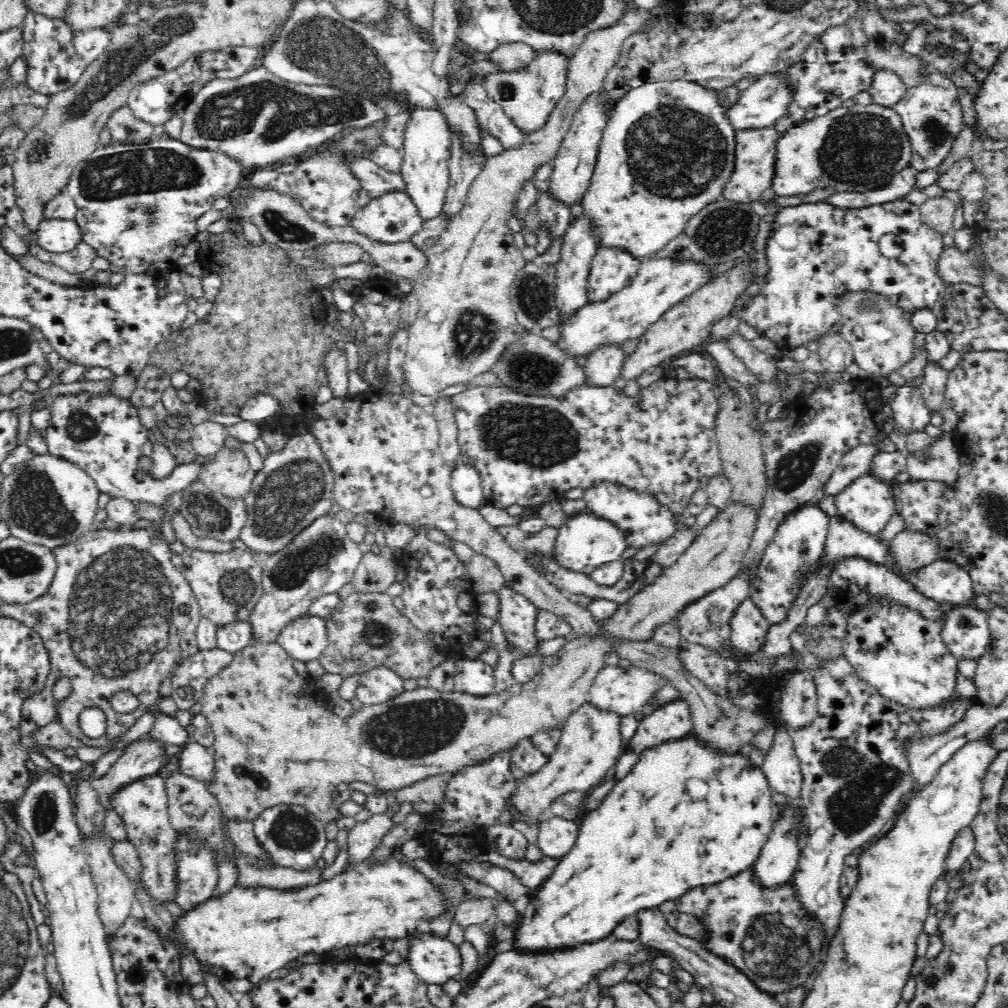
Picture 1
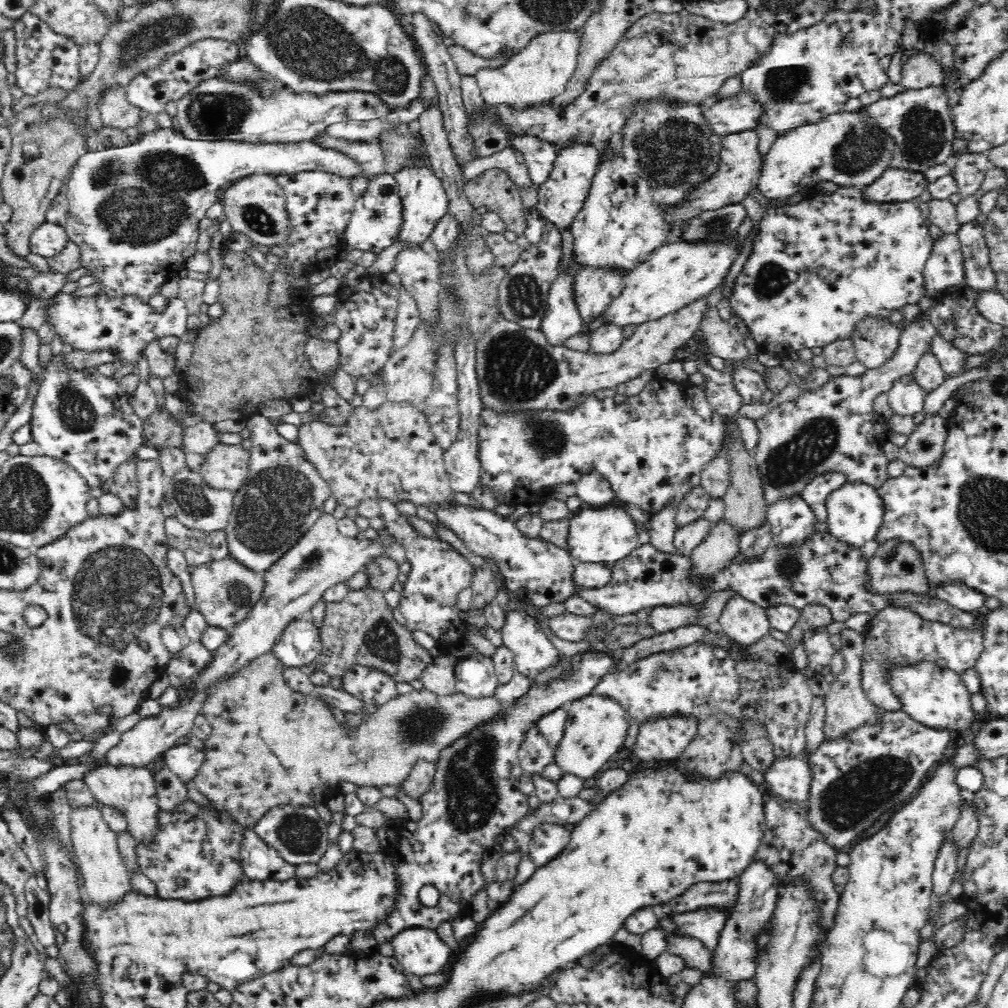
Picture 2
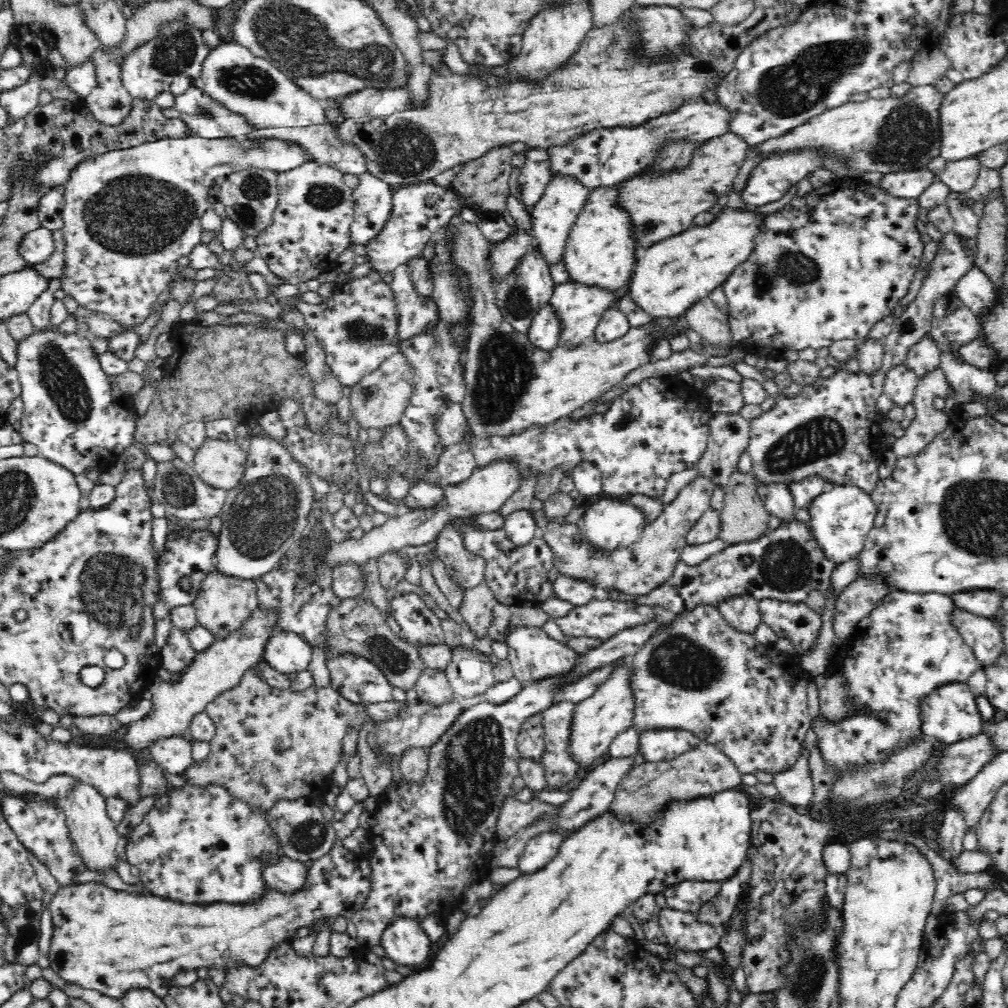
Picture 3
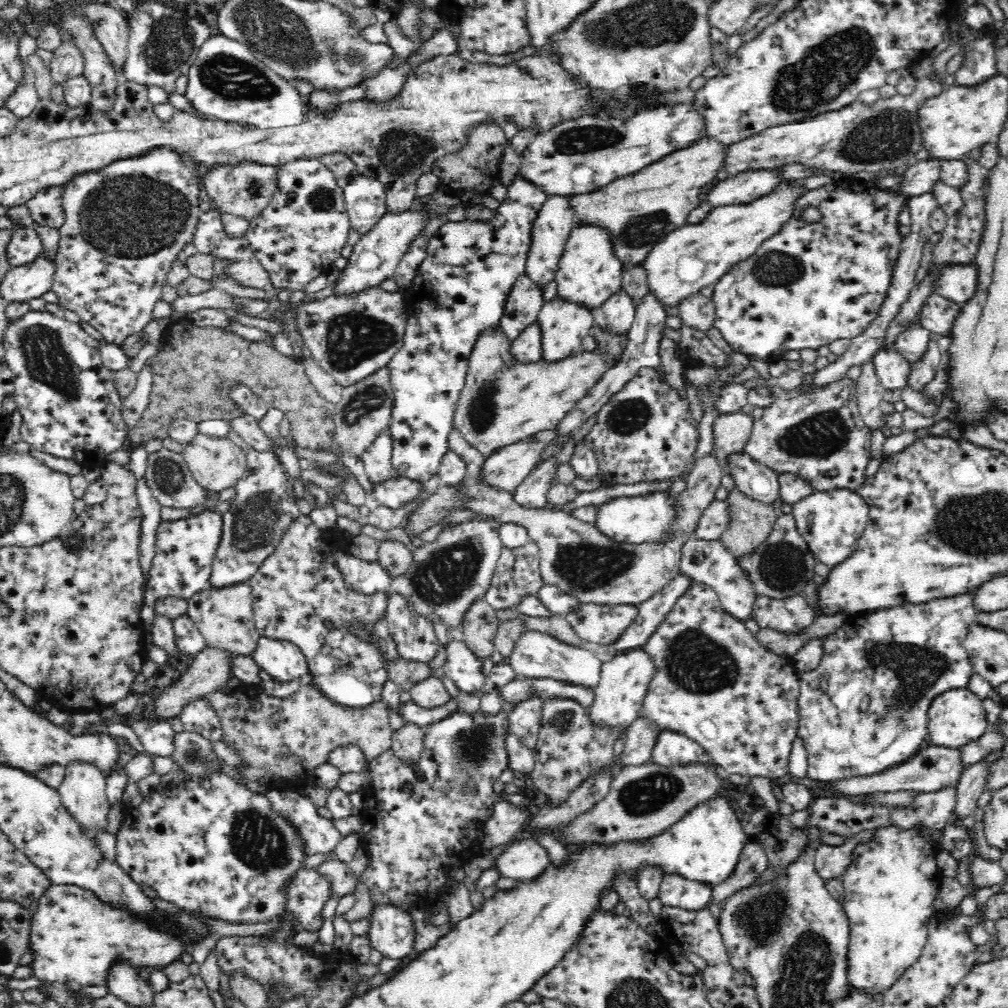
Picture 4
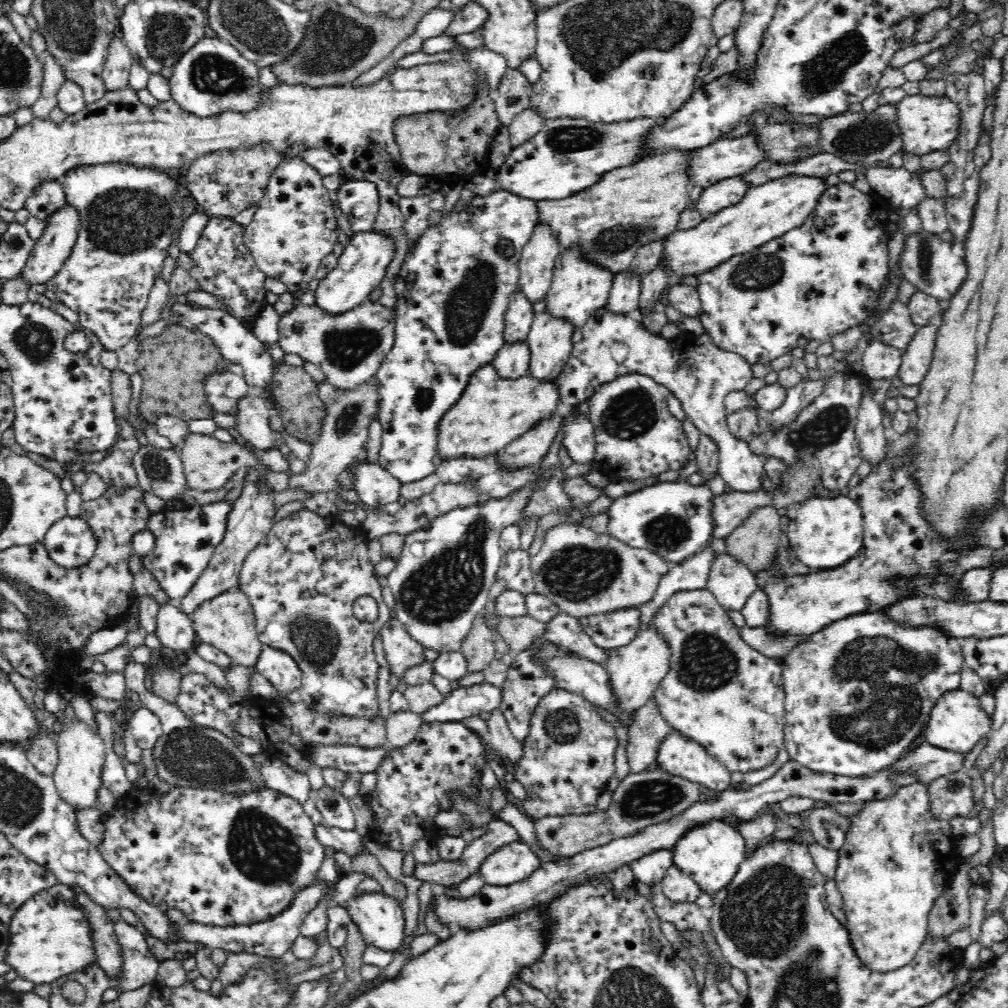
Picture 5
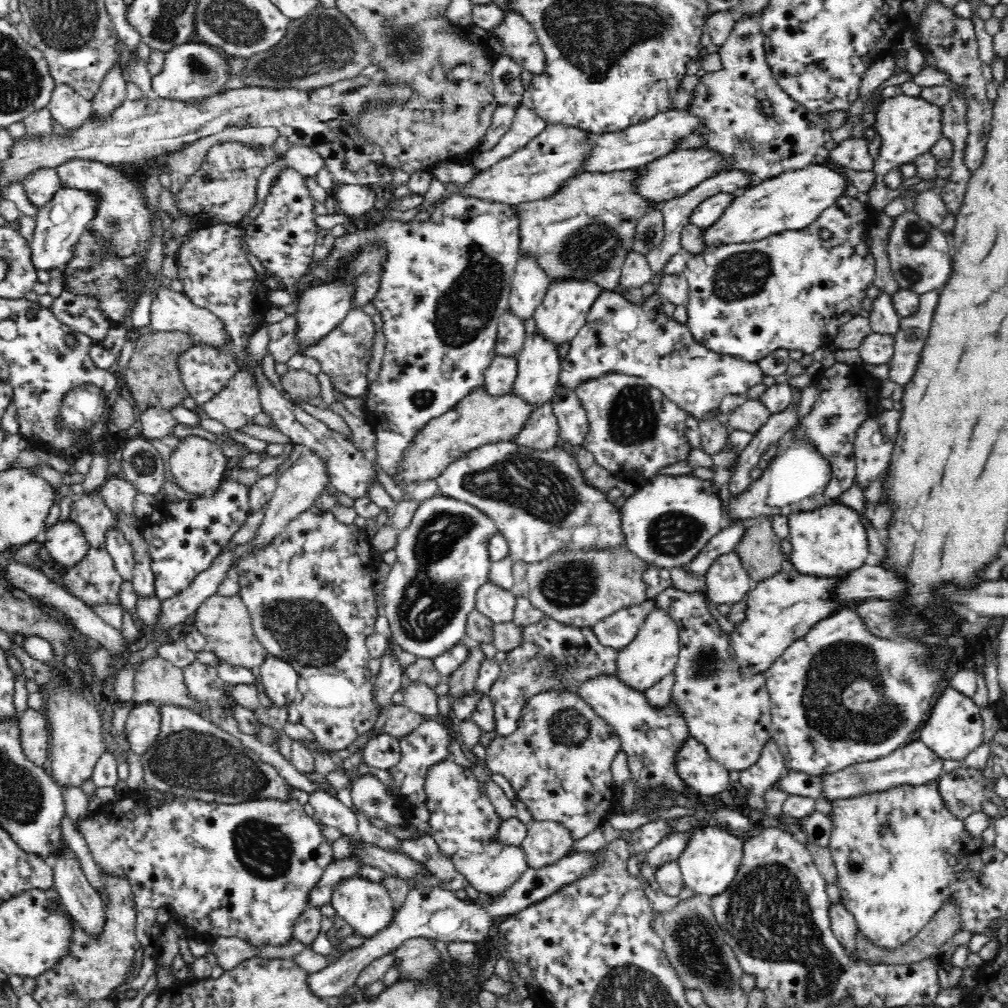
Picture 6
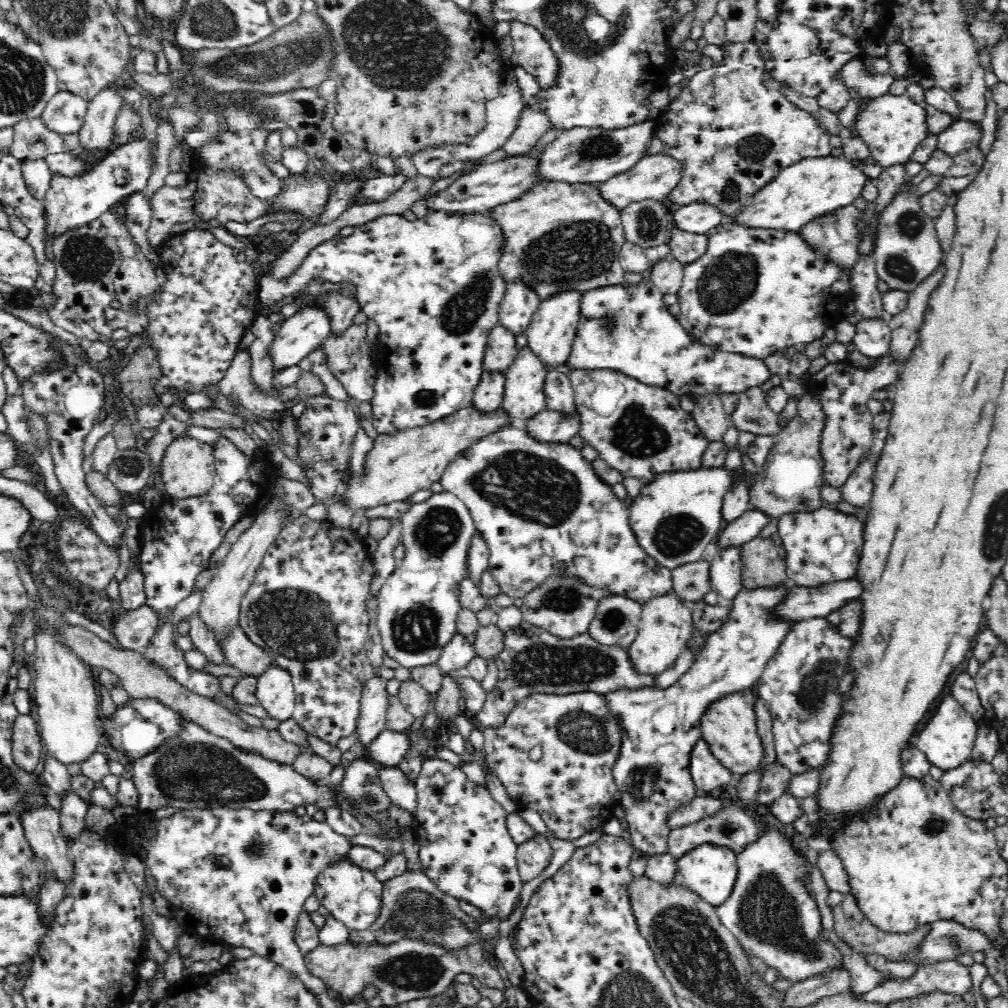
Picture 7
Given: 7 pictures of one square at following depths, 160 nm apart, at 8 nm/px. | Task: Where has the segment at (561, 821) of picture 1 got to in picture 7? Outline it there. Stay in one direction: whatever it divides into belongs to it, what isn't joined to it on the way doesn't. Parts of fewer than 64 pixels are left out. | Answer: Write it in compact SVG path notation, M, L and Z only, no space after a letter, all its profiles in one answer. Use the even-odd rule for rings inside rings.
M431 756L423 762L422 772L414 785L418 801L414 836L420 846L425 875L441 892L476 906L490 917L506 919L518 904L524 884L517 863L517 845L506 827L506 810L494 800L487 788L472 782L460 766L440 758Z

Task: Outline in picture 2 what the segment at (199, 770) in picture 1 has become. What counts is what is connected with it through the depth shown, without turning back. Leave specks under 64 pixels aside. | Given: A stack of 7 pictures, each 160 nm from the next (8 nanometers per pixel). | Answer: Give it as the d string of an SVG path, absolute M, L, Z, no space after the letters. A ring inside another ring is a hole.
M188 744L175 745L163 755L166 766L183 781L196 778L198 770L206 762L205 750Z

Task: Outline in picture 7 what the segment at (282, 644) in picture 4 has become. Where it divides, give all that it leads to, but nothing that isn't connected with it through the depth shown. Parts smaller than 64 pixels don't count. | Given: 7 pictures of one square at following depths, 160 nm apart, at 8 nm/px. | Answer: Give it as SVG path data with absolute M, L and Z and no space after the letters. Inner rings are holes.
M272 662L257 676L256 697L270 717L279 721L290 719L296 704L290 671Z

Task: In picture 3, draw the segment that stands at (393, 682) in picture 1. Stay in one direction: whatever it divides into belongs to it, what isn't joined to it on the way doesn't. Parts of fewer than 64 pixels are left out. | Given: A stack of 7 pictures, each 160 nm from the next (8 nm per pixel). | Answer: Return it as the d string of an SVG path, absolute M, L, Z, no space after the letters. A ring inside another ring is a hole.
M353 654L326 659L330 686L353 703L378 703L392 701L392 683L369 660Z

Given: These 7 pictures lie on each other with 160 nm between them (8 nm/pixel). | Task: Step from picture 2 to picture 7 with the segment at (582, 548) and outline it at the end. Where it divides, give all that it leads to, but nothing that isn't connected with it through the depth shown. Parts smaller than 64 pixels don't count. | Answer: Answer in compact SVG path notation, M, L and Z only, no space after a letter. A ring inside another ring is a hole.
M702 467L697 470L666 472L654 478L654 481L648 485L643 485L640 494L633 498L632 503L627 507L629 523L637 544L651 560L670 570L701 560L704 548L713 542L722 526L723 496L732 486L734 478L736 478L735 470Z

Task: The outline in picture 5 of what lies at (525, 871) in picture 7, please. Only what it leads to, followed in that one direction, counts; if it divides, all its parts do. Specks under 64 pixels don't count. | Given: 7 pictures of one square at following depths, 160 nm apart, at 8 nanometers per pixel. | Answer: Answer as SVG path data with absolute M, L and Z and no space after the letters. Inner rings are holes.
M656 766L641 771L630 771L612 791L612 802L606 810L590 811L590 814L568 814L535 820L535 828L541 846L553 854L572 858L582 852L596 849L619 839L638 835L648 826L662 825L680 817L706 799L707 791L702 783L690 781L682 775L670 774Z

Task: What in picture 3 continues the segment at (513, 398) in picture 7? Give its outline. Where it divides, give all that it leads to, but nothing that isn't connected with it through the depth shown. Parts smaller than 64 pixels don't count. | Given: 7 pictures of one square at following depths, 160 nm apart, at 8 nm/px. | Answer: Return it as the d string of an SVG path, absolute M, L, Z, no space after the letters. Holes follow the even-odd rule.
M568 280L556 285L549 302L556 307L556 311L562 317L564 326L560 346L580 346L595 336L595 330L606 310L616 305L616 299L620 293L610 290L608 287L588 285L580 281Z

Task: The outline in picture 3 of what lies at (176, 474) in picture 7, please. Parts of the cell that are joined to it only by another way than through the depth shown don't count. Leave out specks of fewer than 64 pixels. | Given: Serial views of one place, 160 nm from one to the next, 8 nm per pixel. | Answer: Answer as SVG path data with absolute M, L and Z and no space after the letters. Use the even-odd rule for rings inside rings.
M207 437L195 451L192 465L207 486L230 490L242 481L246 461L247 453L236 441Z

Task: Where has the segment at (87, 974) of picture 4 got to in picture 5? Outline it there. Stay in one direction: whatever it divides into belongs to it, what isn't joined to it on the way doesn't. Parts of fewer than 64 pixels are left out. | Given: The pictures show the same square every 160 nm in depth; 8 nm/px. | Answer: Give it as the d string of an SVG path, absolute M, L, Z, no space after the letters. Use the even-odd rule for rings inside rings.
M57 883L50 886L38 894L34 895L28 902L25 902L14 914L10 931L12 931L12 940L8 957L5 963L10 965L18 976L34 982L34 984L51 984L57 981L60 976L84 972L88 966L94 966L97 963L97 950L94 942L94 927L92 921L88 919L86 909L76 897L77 892L70 886Z

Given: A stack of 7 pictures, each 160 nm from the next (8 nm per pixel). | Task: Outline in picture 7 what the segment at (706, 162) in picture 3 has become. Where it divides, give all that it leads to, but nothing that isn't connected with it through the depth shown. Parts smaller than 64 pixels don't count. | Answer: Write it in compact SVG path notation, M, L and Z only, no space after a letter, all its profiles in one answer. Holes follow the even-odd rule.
M542 180L540 184L528 190L524 196L496 206L489 214L502 225L506 235L506 246L500 260L500 269L506 282L522 277L528 285L532 285L540 300L554 294L556 291L581 290L590 291L602 286L622 286L627 284L623 268L618 259L621 248L627 238L622 224L622 209L602 197L600 183Z

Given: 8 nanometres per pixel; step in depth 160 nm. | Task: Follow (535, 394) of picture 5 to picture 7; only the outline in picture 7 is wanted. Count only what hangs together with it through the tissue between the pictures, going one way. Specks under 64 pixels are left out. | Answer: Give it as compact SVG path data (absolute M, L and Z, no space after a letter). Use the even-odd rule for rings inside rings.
M471 405L450 416L444 416L417 429L404 430L394 436L378 433L372 449L366 455L365 474L362 477L353 475L351 484L340 489L341 502L352 507L357 514L362 514L362 511L368 508L394 501L404 502L414 492L430 489L434 482L441 480L446 468L459 457L460 453L464 453L464 450L488 434L517 424L510 416L502 407L492 412L483 412L477 406Z

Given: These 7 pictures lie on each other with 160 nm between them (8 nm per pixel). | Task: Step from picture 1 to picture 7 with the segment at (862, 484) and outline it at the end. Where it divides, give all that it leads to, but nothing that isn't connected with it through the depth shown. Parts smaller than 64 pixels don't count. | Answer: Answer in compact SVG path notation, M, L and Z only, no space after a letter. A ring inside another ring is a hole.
M830 505L814 511L799 511L778 518L777 534L784 548L786 572L790 581L802 586L820 586L854 577L864 548L865 523L855 515Z

